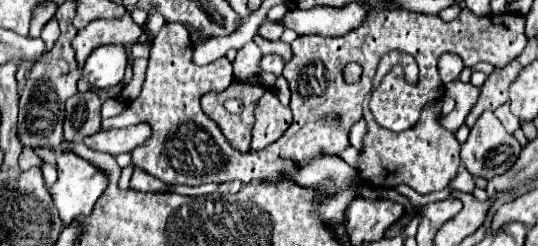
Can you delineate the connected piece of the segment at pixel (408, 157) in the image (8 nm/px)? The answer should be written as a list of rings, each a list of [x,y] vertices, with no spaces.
[[[370,96],[363,102],[362,118],[366,120],[366,136],[362,140],[362,150],[358,154],[358,162],[354,166],[358,182],[370,182],[376,188],[396,188],[400,184],[410,186],[412,190],[420,190],[420,194],[430,194],[444,190],[448,182],[458,174],[460,166],[460,142],[448,130],[438,124],[440,110],[444,114],[454,110],[454,100],[444,96],[444,104],[432,102],[420,114],[420,120],[414,128],[404,132],[392,132],[378,126],[368,108]]]

